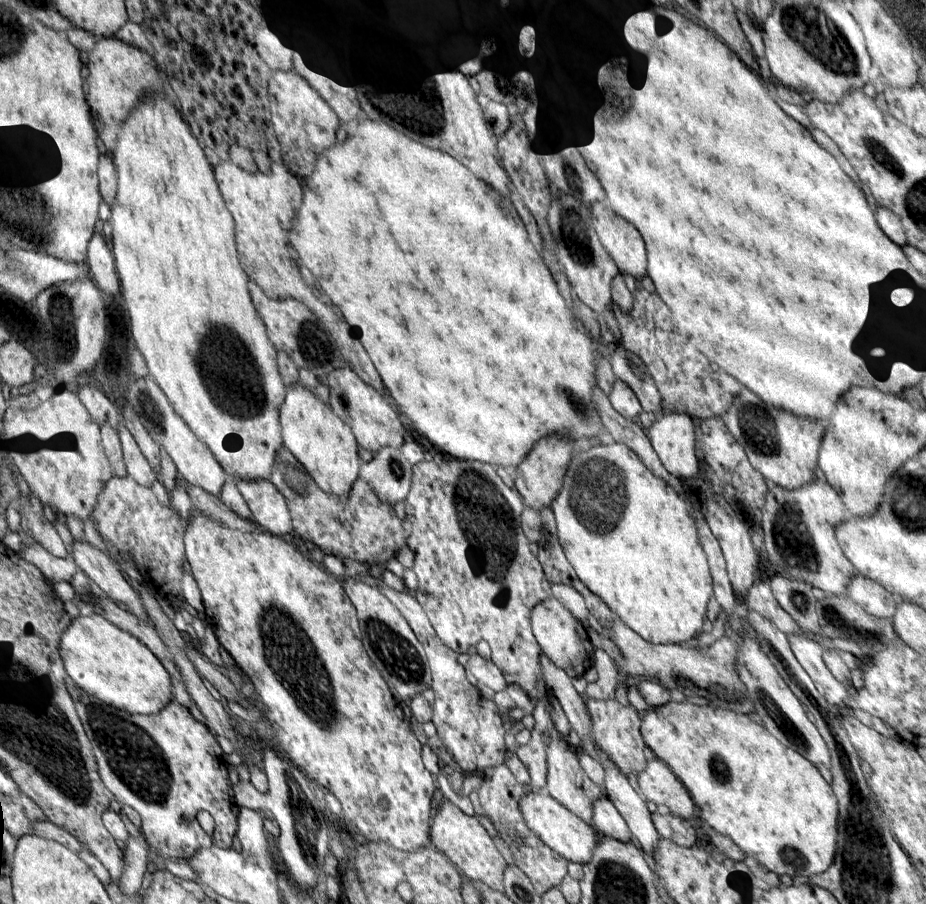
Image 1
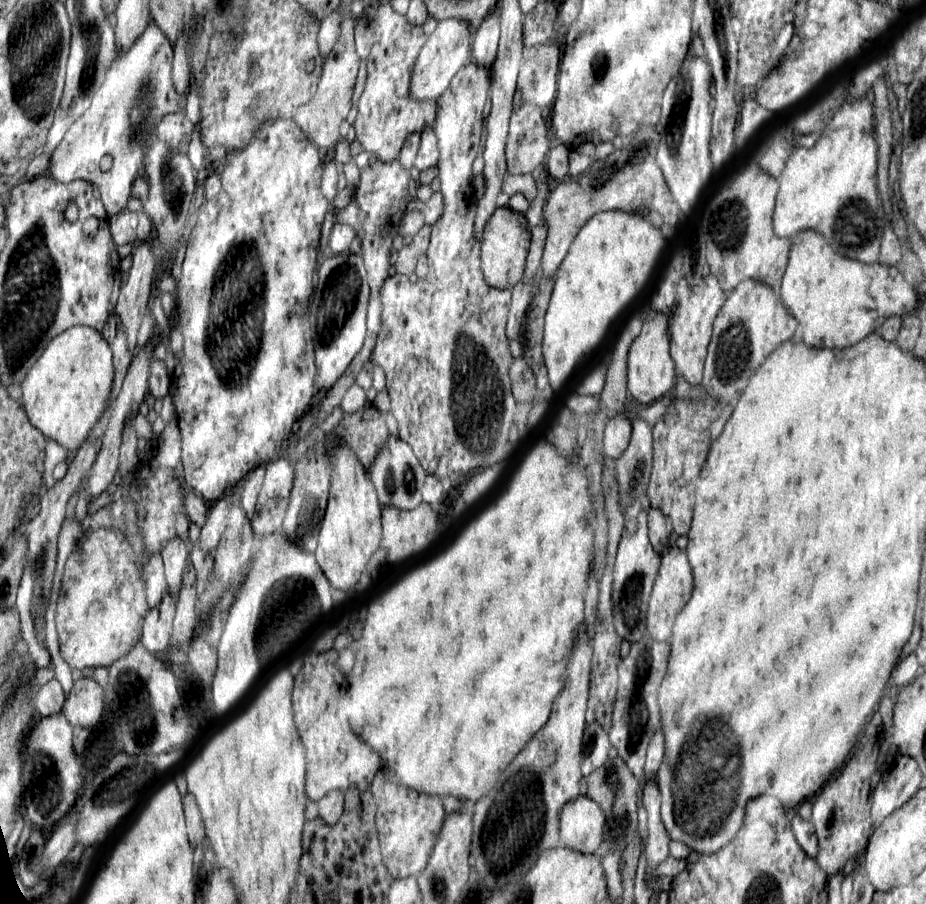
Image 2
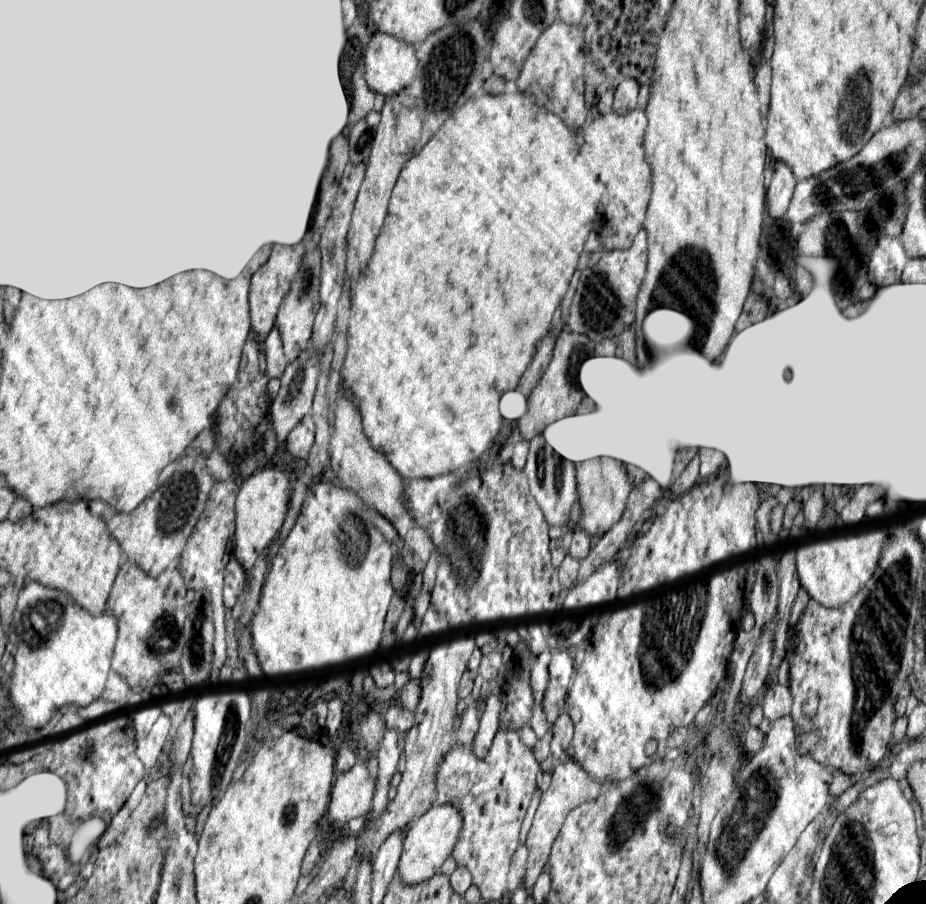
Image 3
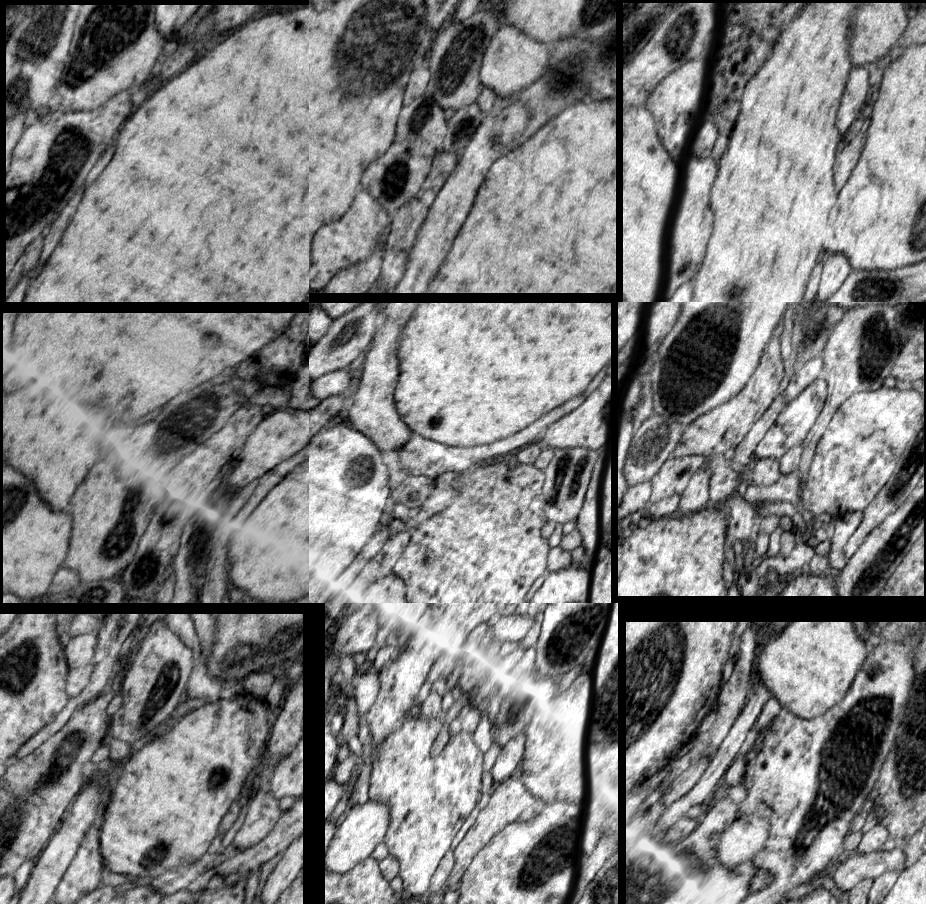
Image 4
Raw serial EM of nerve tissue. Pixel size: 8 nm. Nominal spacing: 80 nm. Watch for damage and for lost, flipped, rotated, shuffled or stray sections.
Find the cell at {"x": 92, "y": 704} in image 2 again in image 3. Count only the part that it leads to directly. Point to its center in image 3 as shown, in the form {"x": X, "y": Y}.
{"x": 887, "y": 262}

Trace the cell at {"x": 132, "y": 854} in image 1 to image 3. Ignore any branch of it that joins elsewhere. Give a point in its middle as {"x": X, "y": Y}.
{"x": 918, "y": 777}

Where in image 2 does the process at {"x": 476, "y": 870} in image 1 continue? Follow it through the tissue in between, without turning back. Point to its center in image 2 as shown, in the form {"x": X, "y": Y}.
{"x": 320, "y": 117}

